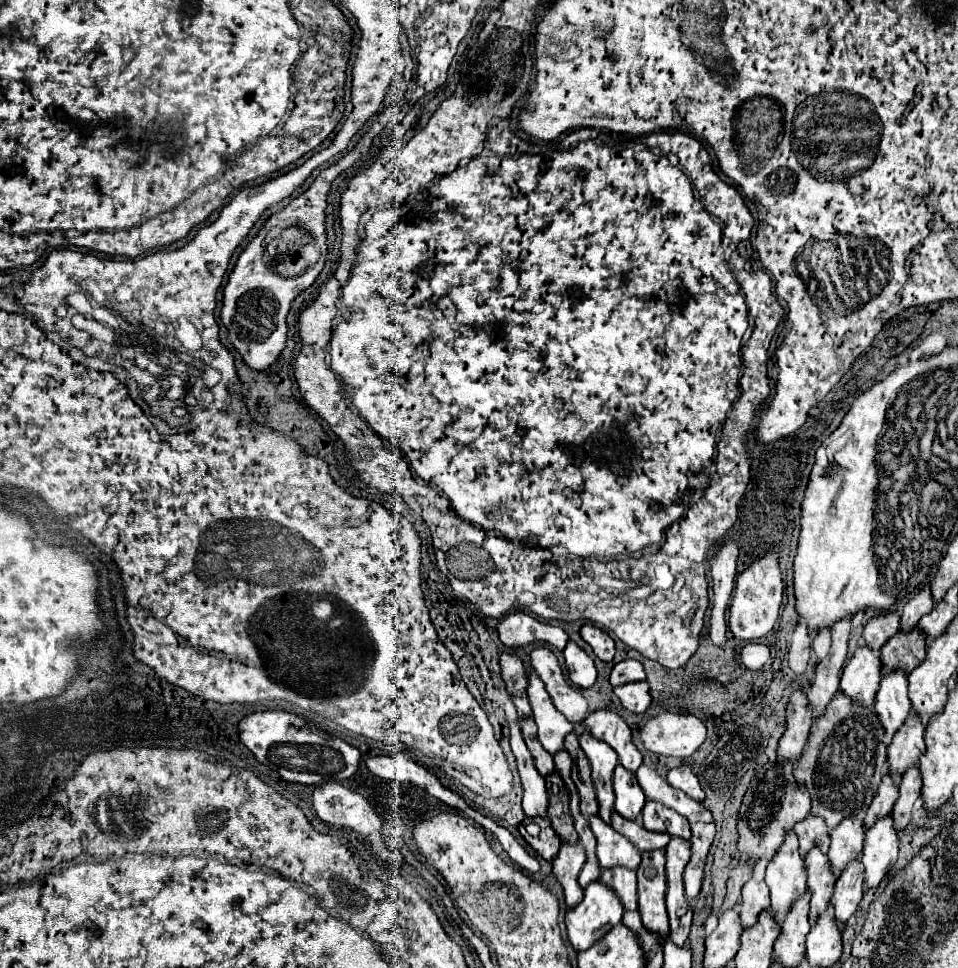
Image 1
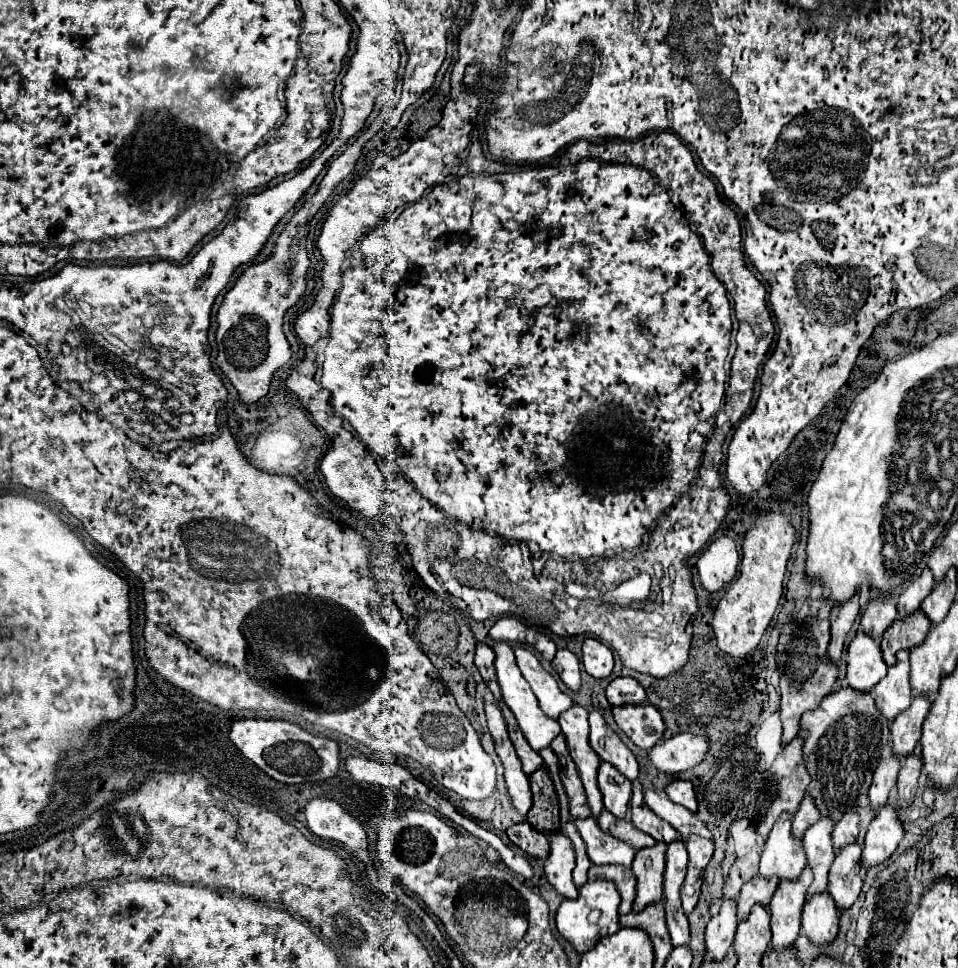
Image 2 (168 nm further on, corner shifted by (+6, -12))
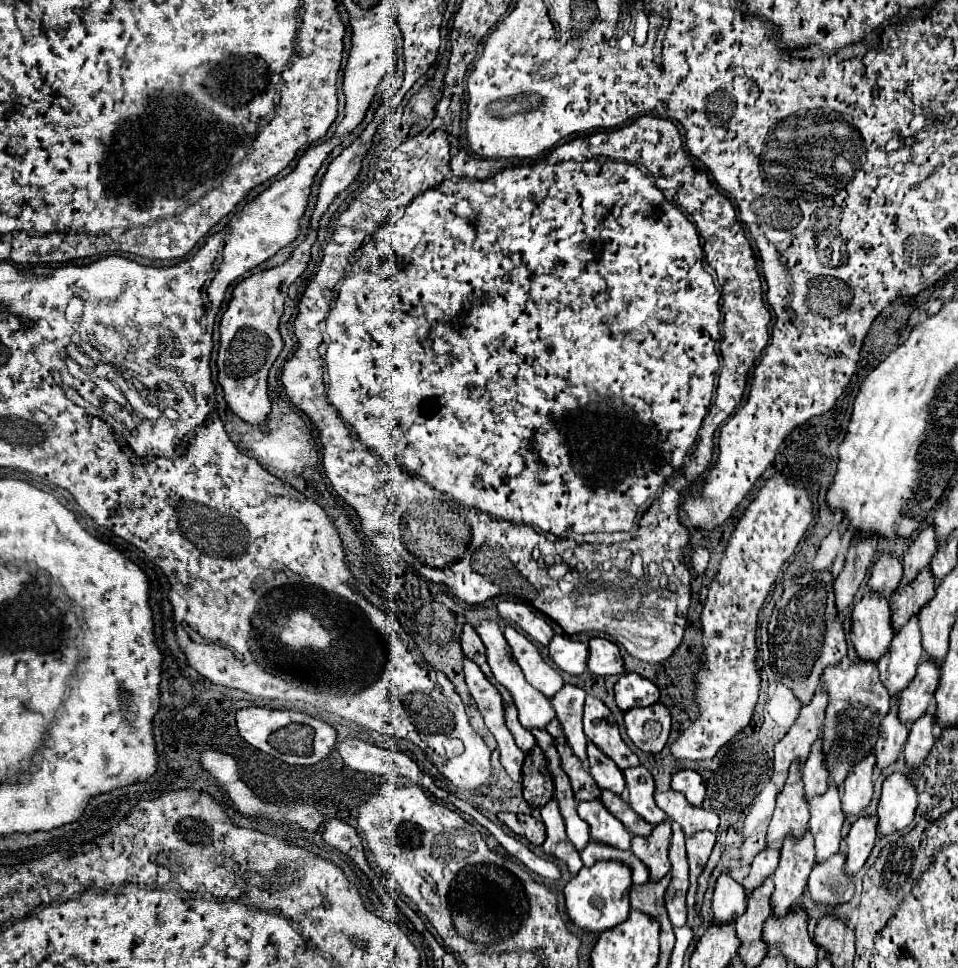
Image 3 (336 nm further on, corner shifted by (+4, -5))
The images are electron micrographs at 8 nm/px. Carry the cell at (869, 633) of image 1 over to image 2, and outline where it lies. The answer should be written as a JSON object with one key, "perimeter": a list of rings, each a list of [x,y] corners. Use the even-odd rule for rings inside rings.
{"perimeter":[[[893,598],[873,600],[873,602],[867,606],[867,610],[863,612],[861,630],[879,644],[885,628],[889,628],[889,624],[891,624],[895,618],[897,618],[897,608],[895,608],[895,600],[893,600]]]}

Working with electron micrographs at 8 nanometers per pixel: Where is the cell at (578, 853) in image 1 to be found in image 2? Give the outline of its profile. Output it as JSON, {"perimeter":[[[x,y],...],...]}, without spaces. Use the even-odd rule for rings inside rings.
{"perimeter":[[[551,834],[549,836],[551,842],[551,854],[545,860],[545,876],[549,880],[549,884],[563,896],[569,900],[577,898],[577,888],[573,884],[573,868],[575,868],[575,852],[573,852],[573,844],[571,840],[563,834]]]}

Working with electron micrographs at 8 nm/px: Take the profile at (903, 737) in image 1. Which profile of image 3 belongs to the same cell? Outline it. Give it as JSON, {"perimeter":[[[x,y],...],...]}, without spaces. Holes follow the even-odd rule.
{"perimeter":[[[923,657],[915,679],[899,695],[899,719],[905,725],[911,725],[927,711],[929,701],[933,699],[933,693],[937,689],[937,683],[939,683],[939,665],[935,665],[931,657]]]}

